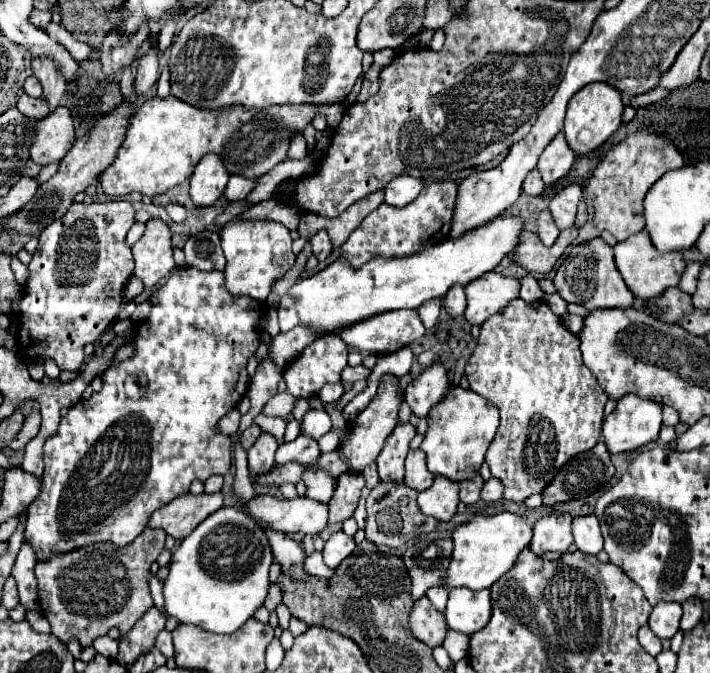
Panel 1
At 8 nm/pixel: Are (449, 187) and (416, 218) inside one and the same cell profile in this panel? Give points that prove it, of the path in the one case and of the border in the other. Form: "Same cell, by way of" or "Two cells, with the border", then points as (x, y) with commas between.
Same cell, by way of (417, 213)

